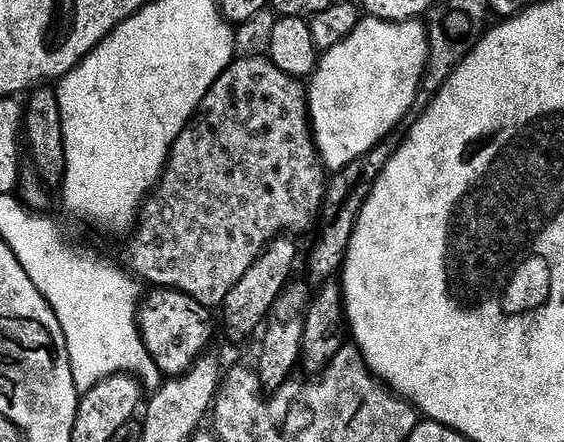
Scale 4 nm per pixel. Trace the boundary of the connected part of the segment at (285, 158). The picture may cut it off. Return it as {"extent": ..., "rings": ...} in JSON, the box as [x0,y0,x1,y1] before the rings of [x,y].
{"extent":[124,54,327,309],"rings":[[[264,54],[234,58],[227,70],[214,81],[211,89],[203,97],[197,114],[189,120],[188,125],[173,142],[173,147],[169,150],[169,161],[165,165],[165,174],[161,176],[159,186],[145,200],[139,212],[139,222],[132,232],[133,240],[125,251],[124,266],[138,280],[146,284],[153,283],[149,285],[154,288],[181,291],[187,297],[195,297],[199,305],[210,309],[220,308],[231,293],[231,289],[235,289],[235,285],[243,281],[243,273],[247,273],[247,269],[255,265],[255,261],[274,239],[282,238],[286,233],[293,233],[289,231],[305,231],[316,221],[316,211],[320,212],[326,202],[326,190],[327,172],[321,156],[317,153],[317,142],[313,140],[313,125],[309,121],[309,92],[306,84],[296,75],[283,73],[283,69],[279,69],[273,64],[273,60]]]}

